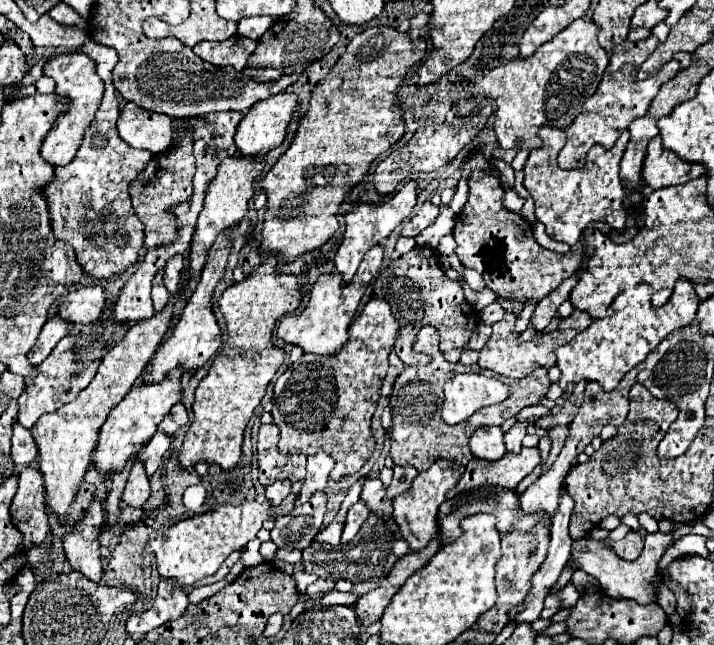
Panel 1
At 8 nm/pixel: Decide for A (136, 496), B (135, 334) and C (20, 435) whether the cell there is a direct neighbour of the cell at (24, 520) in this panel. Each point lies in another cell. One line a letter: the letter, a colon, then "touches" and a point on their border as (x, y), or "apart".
A: apart
B: touches (43, 485)
C: touches (27, 466)

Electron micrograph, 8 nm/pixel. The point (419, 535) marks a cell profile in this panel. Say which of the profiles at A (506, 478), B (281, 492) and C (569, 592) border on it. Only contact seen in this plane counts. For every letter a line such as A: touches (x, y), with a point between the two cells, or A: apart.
A: touches (459, 475)
B: apart
C: apart

